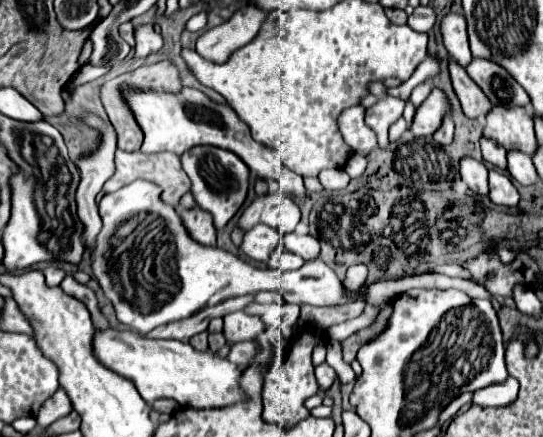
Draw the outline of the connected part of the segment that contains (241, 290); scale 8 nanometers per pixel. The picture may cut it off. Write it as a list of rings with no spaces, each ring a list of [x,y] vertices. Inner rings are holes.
[[[134,181],[116,193],[108,193],[100,199],[98,207],[104,227],[96,239],[92,257],[94,277],[98,279],[104,295],[112,301],[118,321],[134,331],[140,331],[140,335],[146,335],[154,327],[186,319],[226,297],[240,297],[258,291],[278,291],[288,303],[308,303],[318,307],[346,305],[360,297],[364,297],[368,305],[384,305],[390,303],[392,297],[398,297],[414,287],[454,287],[470,293],[470,297],[492,299],[482,285],[442,273],[422,273],[380,283],[364,283],[360,289],[348,291],[334,269],[330,269],[322,259],[306,261],[306,265],[298,271],[252,267],[220,247],[202,247],[190,239],[178,211],[160,199],[160,187],[150,181]]]

